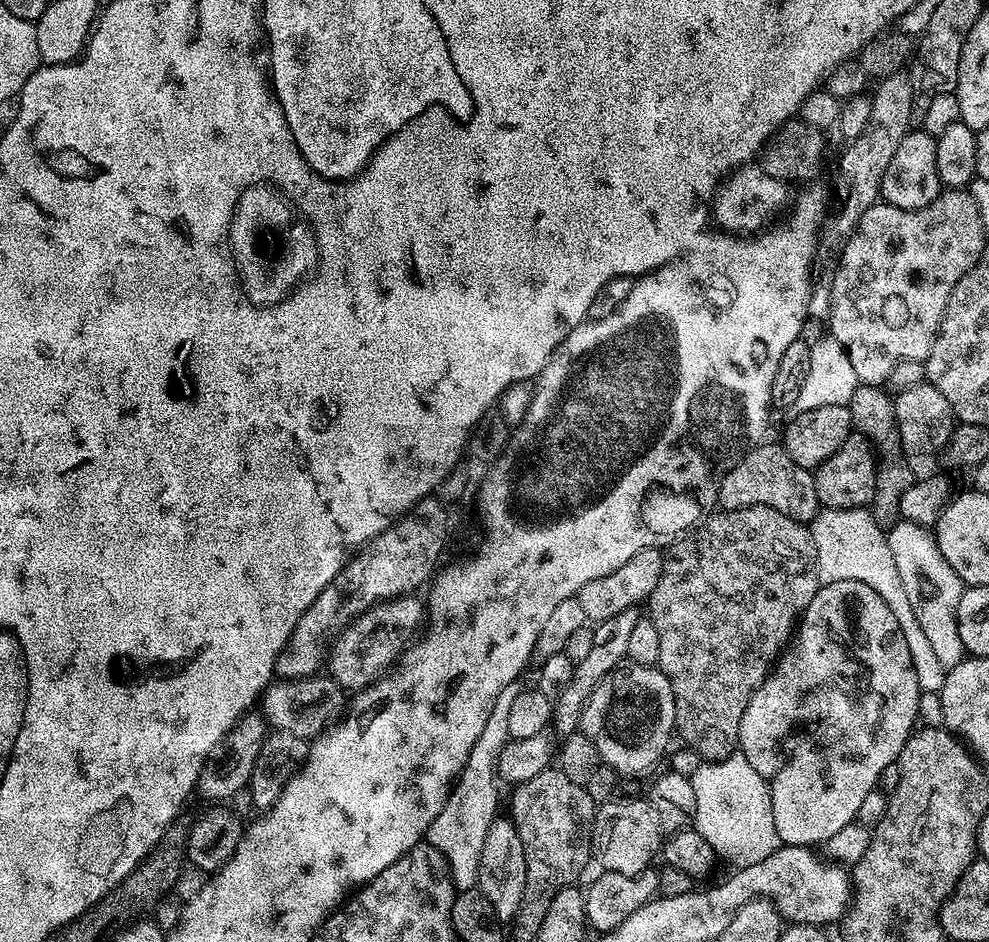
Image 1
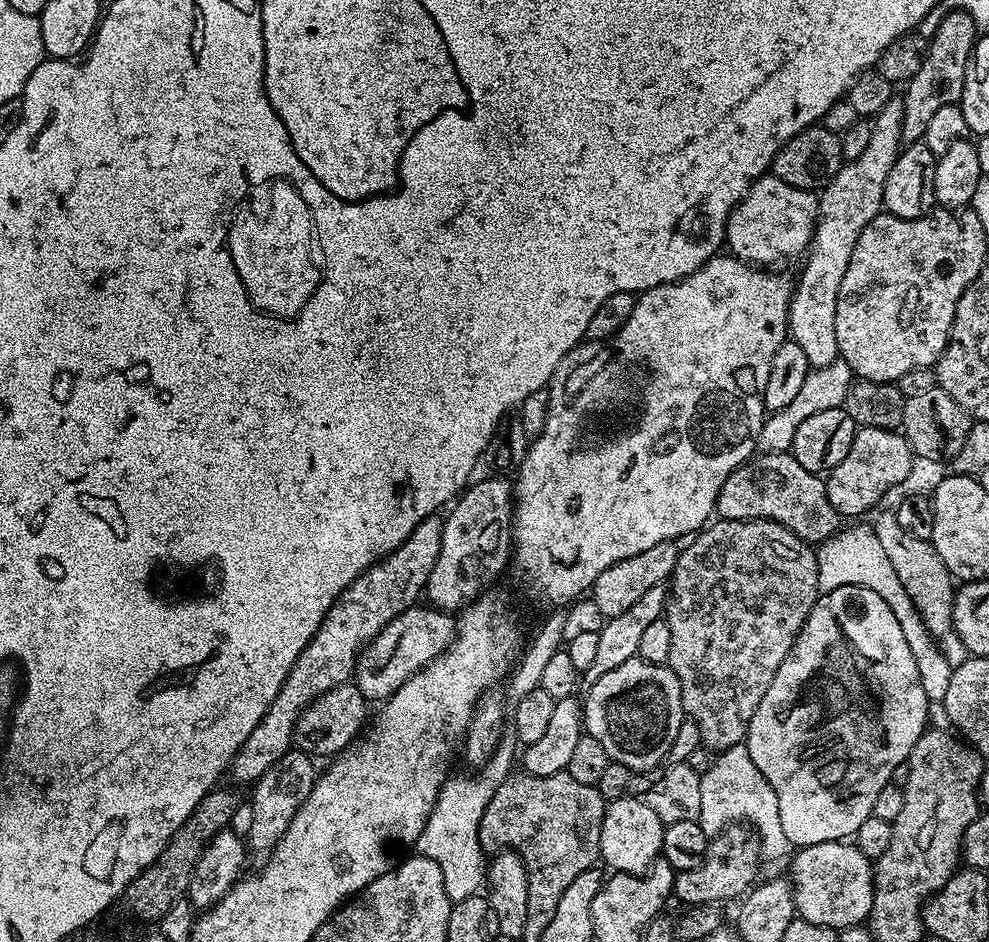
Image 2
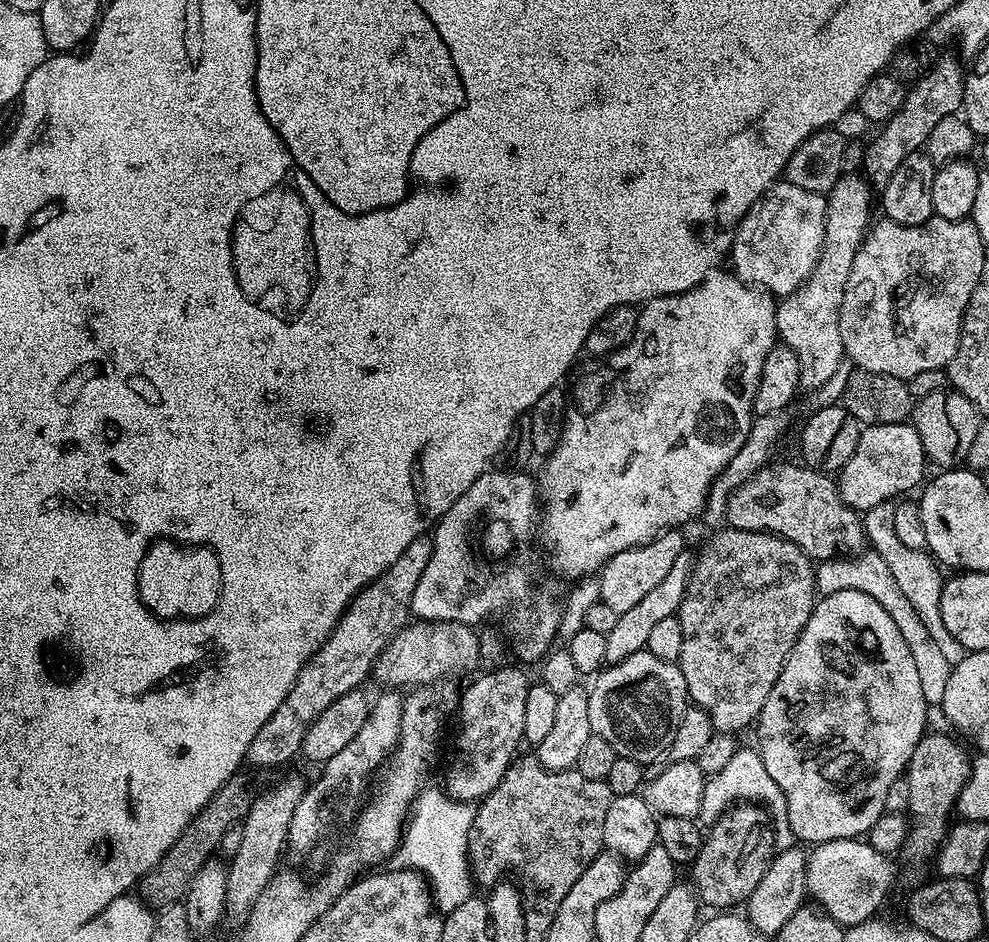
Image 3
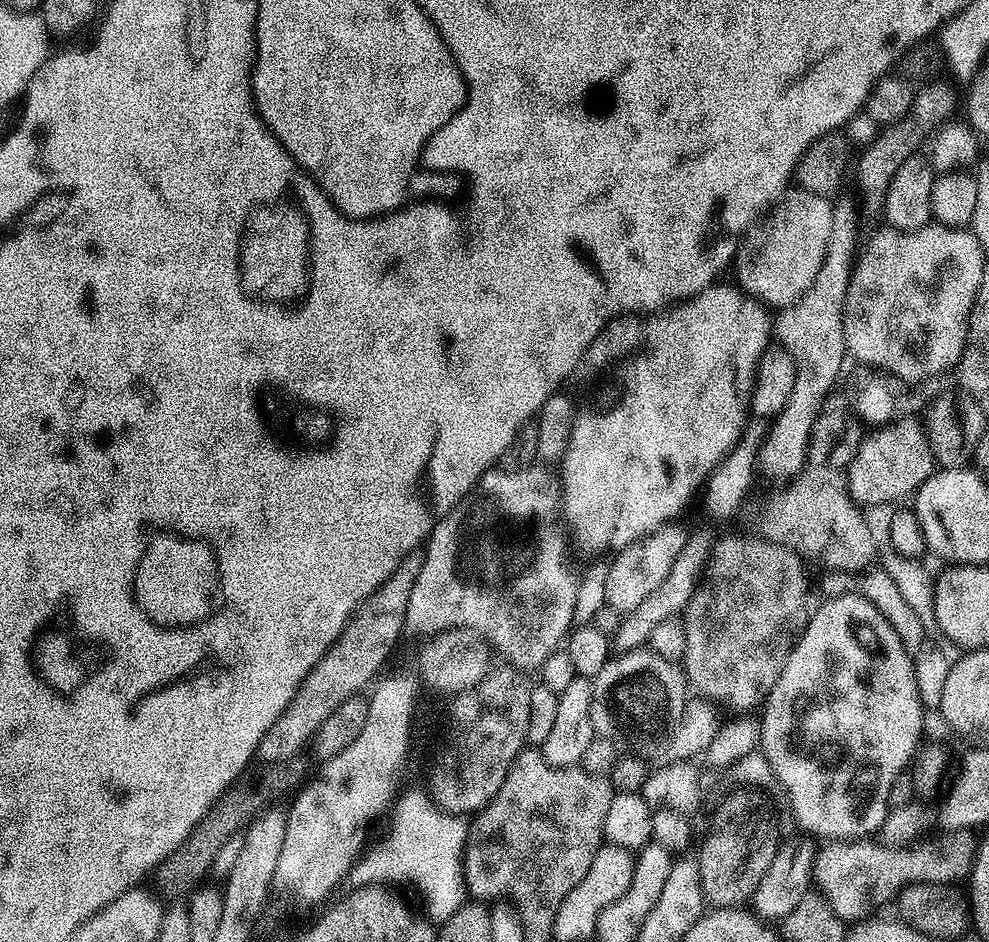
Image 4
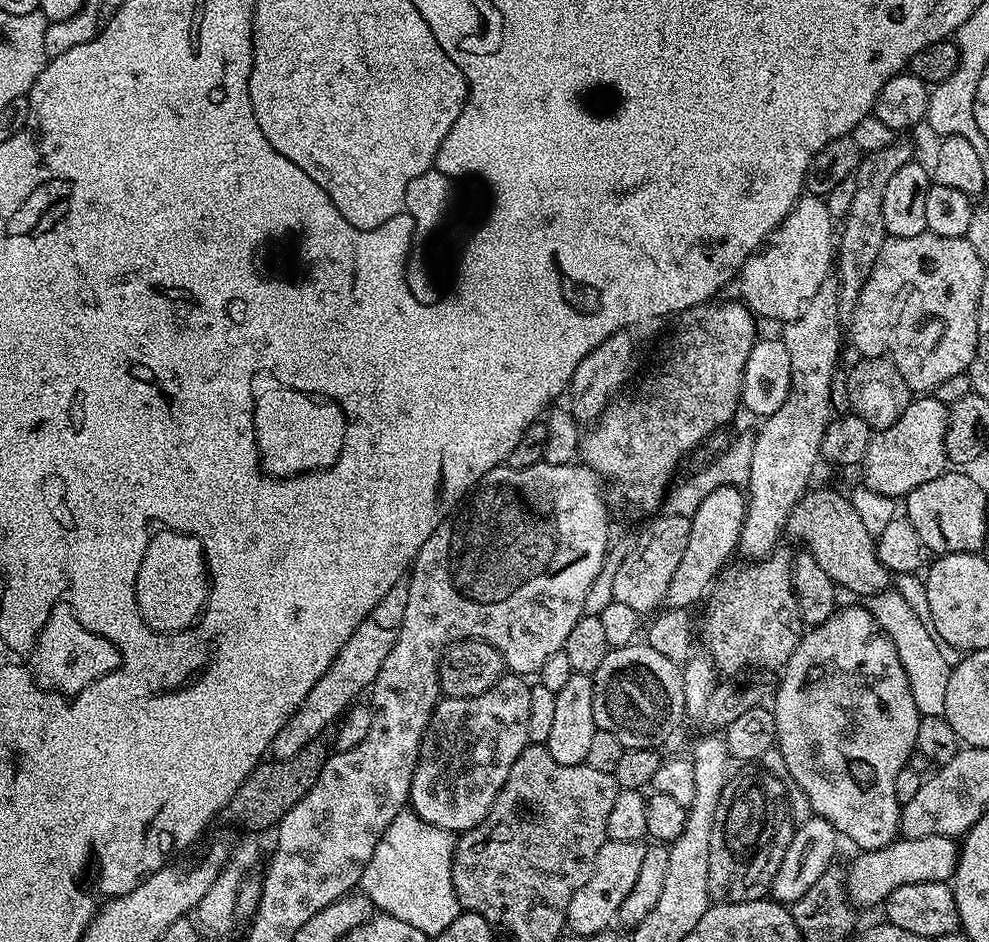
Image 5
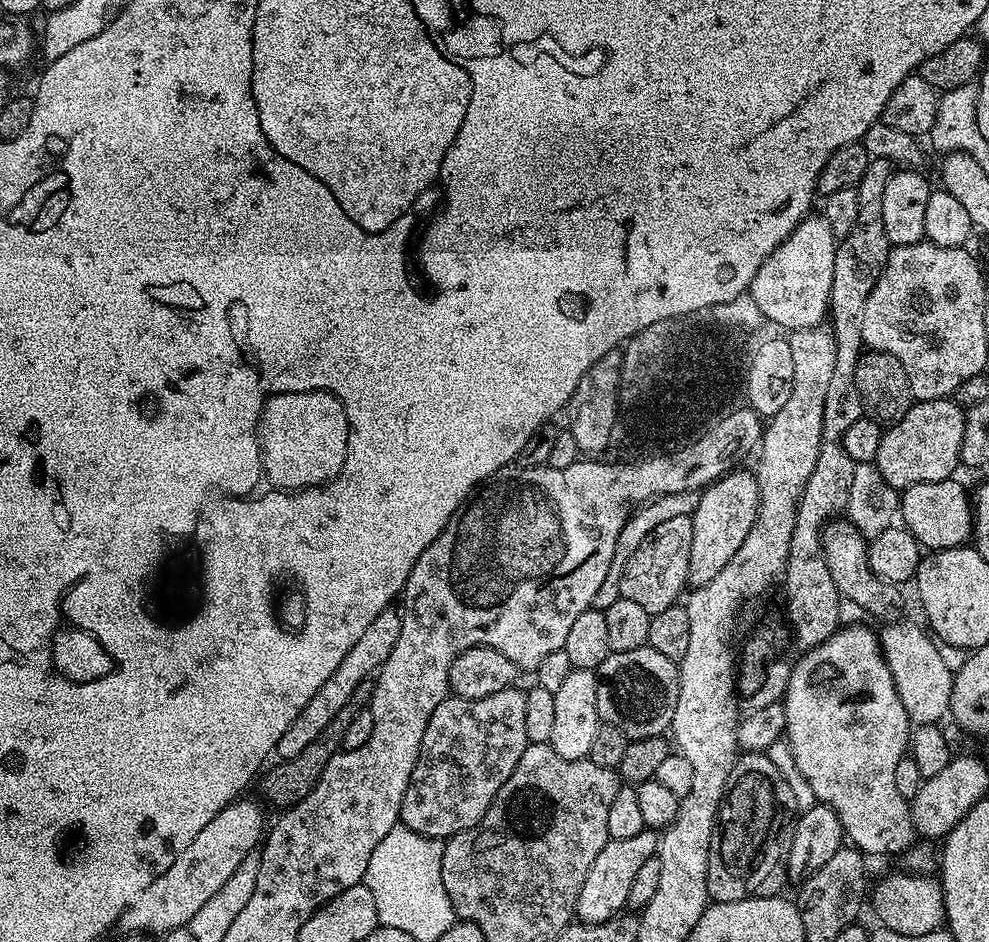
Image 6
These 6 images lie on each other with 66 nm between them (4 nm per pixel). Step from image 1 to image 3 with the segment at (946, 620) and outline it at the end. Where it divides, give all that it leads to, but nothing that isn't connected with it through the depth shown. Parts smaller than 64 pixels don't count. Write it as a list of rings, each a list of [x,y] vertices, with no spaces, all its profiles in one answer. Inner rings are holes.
[[[889,502],[874,506],[868,512],[863,513],[862,519],[867,543],[870,545],[871,551],[877,552],[886,562],[886,566],[890,566],[890,574],[894,574],[894,578],[898,581],[898,587],[901,588],[902,594],[906,594],[910,606],[914,606],[914,610],[918,610],[918,618],[922,618],[922,623],[926,626],[930,638],[934,638],[934,642],[938,642],[938,650],[942,650],[946,662],[950,662],[952,665],[962,662],[966,650],[962,646],[962,642],[958,642],[958,638],[954,638],[954,634],[950,634],[950,630],[946,630],[946,625],[942,622],[942,586],[945,577],[940,576],[941,565],[927,551],[911,548],[898,542],[898,534],[894,534],[895,509],[896,504]]]

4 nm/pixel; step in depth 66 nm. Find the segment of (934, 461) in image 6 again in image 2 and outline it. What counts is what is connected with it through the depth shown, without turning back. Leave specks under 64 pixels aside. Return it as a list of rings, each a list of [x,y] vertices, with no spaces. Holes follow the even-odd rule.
[[[857,427],[854,442],[850,442],[850,450],[846,450],[846,458],[842,458],[842,462],[838,462],[838,466],[834,466],[826,473],[824,480],[826,498],[830,498],[830,506],[834,506],[834,510],[840,513],[841,517],[863,517],[860,516],[863,512],[870,511],[891,488],[898,487],[911,474],[912,460],[914,461],[913,450],[908,445],[907,438],[899,431],[891,428]]]

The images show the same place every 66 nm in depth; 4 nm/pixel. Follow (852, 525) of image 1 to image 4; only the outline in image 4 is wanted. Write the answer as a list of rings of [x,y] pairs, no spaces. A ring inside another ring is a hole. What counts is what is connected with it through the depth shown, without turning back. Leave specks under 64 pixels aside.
[[[870,570],[857,580],[860,581],[854,585],[855,591],[866,597],[876,607],[878,614],[882,614],[882,618],[886,618],[886,622],[894,626],[894,634],[898,634],[902,646],[910,654],[921,704],[928,710],[939,709],[942,702],[942,690],[946,686],[946,674],[950,667],[946,654],[938,650],[935,639],[926,630],[926,626],[922,626],[922,618],[918,618],[918,614],[914,614],[914,609],[904,601],[898,585],[894,583],[894,578],[890,578],[890,574],[882,570]]]

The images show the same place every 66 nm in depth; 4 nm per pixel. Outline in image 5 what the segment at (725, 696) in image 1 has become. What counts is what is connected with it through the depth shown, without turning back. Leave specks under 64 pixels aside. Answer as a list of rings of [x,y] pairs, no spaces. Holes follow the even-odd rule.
[[[773,554],[751,562],[732,562],[716,578],[710,589],[704,608],[704,621],[699,621],[698,636],[704,639],[703,651],[707,653],[717,673],[736,676],[747,668],[783,669],[790,654],[800,645],[800,637],[806,631],[804,619],[800,616],[800,607],[796,601],[796,591],[792,581],[792,560],[789,557]]]

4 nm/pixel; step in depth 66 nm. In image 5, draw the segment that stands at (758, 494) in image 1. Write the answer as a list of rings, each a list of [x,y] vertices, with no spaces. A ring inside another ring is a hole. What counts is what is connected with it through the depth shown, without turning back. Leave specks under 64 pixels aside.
[[[816,488],[804,493],[794,506],[788,519],[787,535],[801,540],[803,547],[830,574],[830,578],[841,589],[867,598],[885,591],[890,584],[890,573],[882,566],[876,553],[874,534],[866,530],[858,510],[854,510],[851,499],[828,488]],[[889,579],[889,580],[888,580]]]

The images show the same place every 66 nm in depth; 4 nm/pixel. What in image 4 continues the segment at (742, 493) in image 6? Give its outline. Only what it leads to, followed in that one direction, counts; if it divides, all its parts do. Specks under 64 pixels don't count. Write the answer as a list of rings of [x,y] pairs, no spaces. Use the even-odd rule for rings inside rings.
[[[694,530],[688,532],[686,546],[682,546],[682,554],[678,554],[678,559],[675,560],[670,574],[666,574],[662,586],[658,586],[658,590],[654,590],[654,594],[650,594],[650,598],[646,598],[646,602],[642,602],[642,606],[638,606],[638,610],[627,613],[621,619],[614,637],[614,648],[617,653],[635,652],[643,649],[647,645],[650,633],[665,618],[680,616],[683,613],[684,609],[688,607],[696,585],[700,583],[703,577],[704,569],[708,566],[708,560],[713,549],[714,537],[712,538],[710,533],[694,532]]]

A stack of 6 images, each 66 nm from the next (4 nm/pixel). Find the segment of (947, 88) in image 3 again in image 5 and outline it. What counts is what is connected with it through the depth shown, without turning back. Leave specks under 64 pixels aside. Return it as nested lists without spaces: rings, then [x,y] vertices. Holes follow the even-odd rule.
[[[897,139],[886,150],[867,153],[856,167],[855,178],[857,190],[850,210],[842,220],[844,229],[838,232],[838,247],[834,252],[834,274],[840,282],[840,315],[851,317],[854,306],[858,302],[858,294],[862,294],[862,286],[866,286],[866,278],[870,278],[870,270],[874,270],[874,262],[878,262],[878,254],[886,239],[884,219],[882,218],[882,197],[886,194],[886,186],[890,177],[902,166],[913,163],[912,148],[906,141]]]

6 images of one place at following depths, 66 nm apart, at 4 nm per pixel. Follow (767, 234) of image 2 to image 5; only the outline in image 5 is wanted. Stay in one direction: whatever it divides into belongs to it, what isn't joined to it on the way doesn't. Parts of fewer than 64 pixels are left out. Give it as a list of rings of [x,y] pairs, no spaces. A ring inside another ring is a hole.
[[[811,194],[801,195],[790,214],[778,225],[760,251],[740,268],[739,299],[757,317],[787,322],[796,320],[822,282],[834,268],[834,219],[825,201]]]

